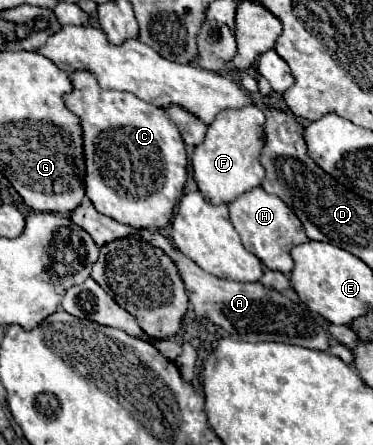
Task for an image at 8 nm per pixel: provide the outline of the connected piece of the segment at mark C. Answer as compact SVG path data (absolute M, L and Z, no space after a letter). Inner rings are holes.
M73 71L71 75L73 91L63 97L65 107L79 117L79 125L83 129L83 155L85 155L85 193L93 207L133 229L163 229L177 201L179 191L187 181L187 151L185 143L161 107L153 107L153 103L137 99L127 91L105 91L99 87L97 79L89 71ZM139 191L153 191L147 197L139 197Z

